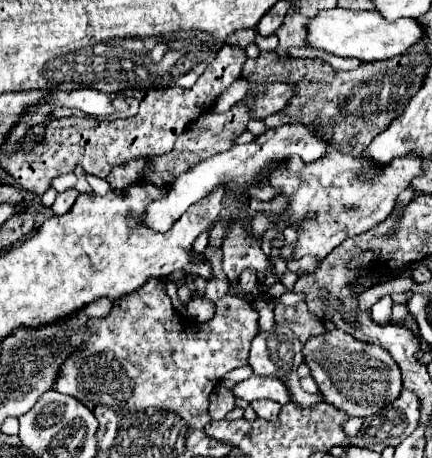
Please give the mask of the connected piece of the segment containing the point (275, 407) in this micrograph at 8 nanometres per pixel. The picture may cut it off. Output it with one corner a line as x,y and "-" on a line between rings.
254,401
250,405
256,411
256,415
262,417
262,419
268,419
268,421
278,419
278,413
280,413
280,405
278,403
272,403
272,401

